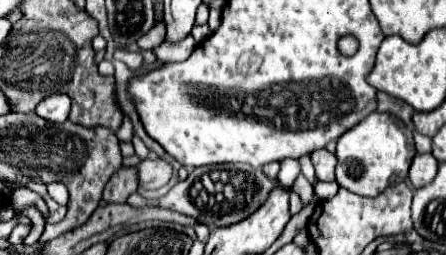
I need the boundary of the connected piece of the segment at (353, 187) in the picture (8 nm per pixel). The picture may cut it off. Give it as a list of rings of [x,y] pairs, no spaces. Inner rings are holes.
[[[371,112],[367,118],[363,118],[363,122],[355,124],[337,140],[335,156],[339,160],[335,170],[335,180],[339,186],[371,198],[381,194],[387,186],[403,182],[407,178],[411,160],[415,158],[413,132],[393,114]]]

